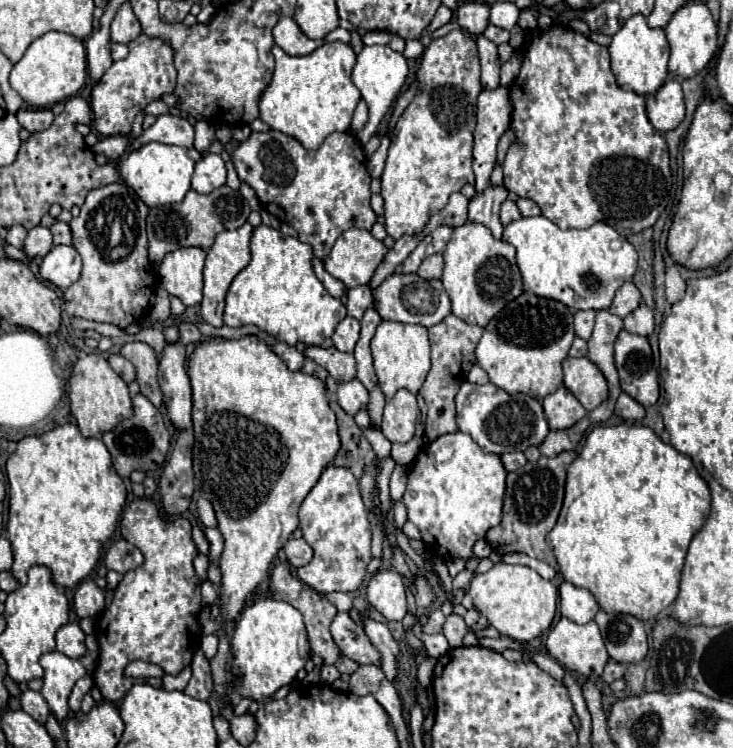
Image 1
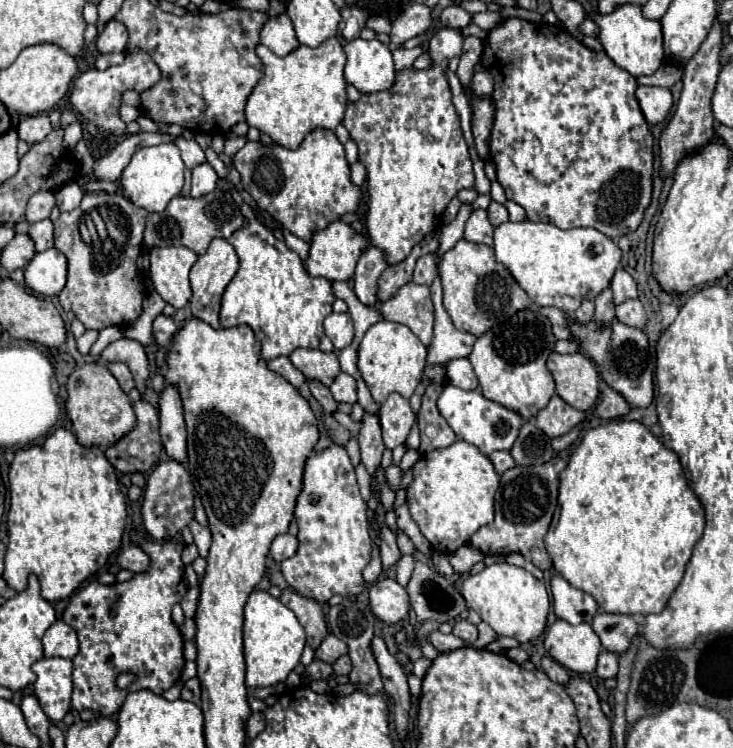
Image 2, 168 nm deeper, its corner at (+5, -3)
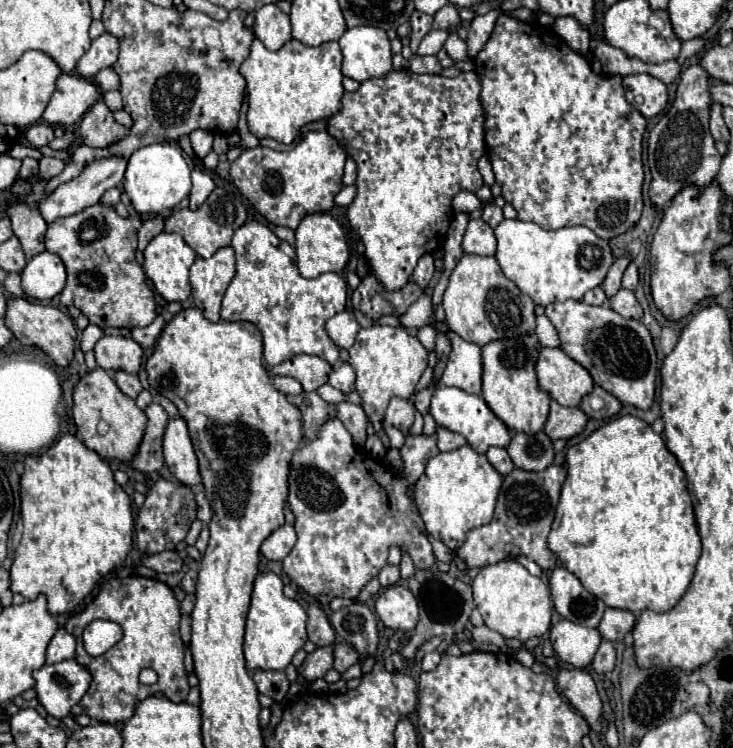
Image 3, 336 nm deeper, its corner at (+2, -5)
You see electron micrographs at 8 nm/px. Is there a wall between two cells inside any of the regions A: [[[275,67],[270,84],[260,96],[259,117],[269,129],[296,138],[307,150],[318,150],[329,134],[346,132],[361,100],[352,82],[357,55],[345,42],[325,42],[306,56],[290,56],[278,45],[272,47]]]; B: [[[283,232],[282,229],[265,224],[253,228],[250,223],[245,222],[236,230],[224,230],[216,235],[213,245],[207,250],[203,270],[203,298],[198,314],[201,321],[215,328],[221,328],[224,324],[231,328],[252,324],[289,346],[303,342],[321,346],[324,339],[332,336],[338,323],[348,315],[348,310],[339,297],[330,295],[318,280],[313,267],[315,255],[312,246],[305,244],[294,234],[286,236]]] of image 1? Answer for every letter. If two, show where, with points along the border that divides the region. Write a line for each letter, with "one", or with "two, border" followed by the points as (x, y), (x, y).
A: one
B: two, border (254, 228), (249, 244), (251, 258), (231, 280), (224, 296), (224, 323)

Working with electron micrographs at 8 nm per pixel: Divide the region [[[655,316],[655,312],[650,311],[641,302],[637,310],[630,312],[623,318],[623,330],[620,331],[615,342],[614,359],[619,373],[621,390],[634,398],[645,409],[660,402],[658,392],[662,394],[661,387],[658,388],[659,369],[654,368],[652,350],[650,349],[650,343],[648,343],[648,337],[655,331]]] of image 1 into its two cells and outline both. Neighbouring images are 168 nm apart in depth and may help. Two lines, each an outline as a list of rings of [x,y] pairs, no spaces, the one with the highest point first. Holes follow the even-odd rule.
[[[641,302],[637,310],[630,312],[623,318],[623,330],[637,336],[648,338],[655,331],[655,312],[650,311],[644,303]]]
[[[622,330],[615,342],[614,354],[621,390],[634,398],[645,409],[660,402],[658,392],[662,394],[661,387],[658,388],[659,369],[654,368],[652,350],[648,341],[648,338],[644,338],[644,336],[637,336],[637,334],[630,334],[630,332]]]

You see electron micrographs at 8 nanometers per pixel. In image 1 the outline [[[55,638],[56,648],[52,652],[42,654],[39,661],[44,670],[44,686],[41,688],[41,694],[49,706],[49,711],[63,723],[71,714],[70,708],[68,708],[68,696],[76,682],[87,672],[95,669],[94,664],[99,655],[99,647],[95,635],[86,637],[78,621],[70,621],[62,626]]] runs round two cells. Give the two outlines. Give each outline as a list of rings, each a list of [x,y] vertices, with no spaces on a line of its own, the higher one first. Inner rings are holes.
[[[70,621],[58,630],[56,650],[68,658],[80,659],[87,653],[86,636],[78,621]]]
[[[95,635],[86,637],[86,645],[87,653],[83,658],[68,658],[54,649],[52,652],[42,654],[39,661],[44,670],[41,694],[49,706],[49,711],[62,723],[71,714],[68,696],[72,688],[87,672],[95,669],[94,664],[99,655]]]

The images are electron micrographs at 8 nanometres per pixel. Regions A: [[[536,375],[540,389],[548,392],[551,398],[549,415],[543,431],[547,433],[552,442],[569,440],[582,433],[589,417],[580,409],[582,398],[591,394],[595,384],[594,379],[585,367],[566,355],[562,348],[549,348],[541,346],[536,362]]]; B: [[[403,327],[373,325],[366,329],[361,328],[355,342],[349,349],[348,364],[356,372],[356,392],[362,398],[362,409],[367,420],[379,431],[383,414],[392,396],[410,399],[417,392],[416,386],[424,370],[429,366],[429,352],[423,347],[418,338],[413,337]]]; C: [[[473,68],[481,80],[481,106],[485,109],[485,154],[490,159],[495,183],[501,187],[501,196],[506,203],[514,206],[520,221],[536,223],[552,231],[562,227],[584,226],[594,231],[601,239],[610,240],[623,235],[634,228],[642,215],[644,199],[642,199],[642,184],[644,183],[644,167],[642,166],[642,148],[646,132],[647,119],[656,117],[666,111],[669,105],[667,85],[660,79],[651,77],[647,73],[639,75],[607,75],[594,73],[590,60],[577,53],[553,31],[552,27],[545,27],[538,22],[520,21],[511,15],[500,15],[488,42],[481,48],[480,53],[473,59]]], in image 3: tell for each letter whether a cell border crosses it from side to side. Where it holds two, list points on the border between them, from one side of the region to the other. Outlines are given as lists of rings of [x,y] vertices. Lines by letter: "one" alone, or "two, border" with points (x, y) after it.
A: two, border (551, 400), (554, 399), (565, 406), (579, 406)
B: one
C: two, border (624, 76), (622, 84), (625, 98), (646, 120)

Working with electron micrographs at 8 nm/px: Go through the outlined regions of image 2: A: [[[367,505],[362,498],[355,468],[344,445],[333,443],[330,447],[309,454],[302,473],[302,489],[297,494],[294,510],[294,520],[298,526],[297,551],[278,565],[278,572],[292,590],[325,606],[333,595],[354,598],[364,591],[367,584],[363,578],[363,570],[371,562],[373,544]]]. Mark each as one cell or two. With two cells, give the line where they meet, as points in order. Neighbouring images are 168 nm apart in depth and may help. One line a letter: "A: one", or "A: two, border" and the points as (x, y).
A: one

